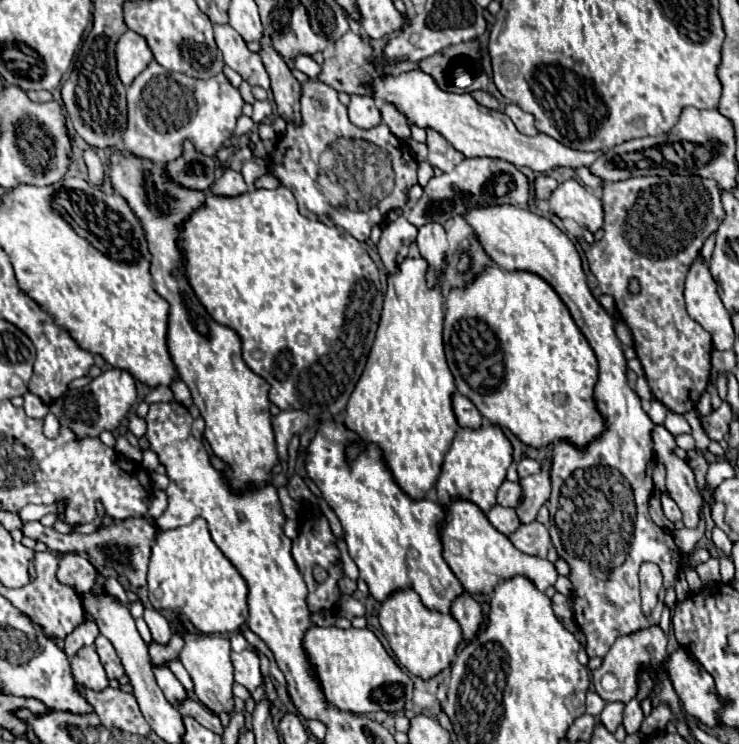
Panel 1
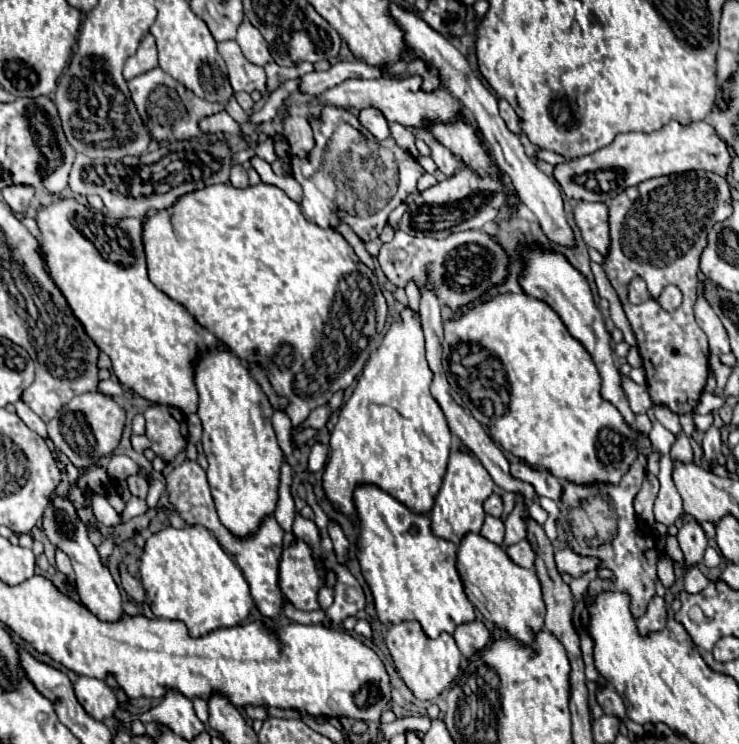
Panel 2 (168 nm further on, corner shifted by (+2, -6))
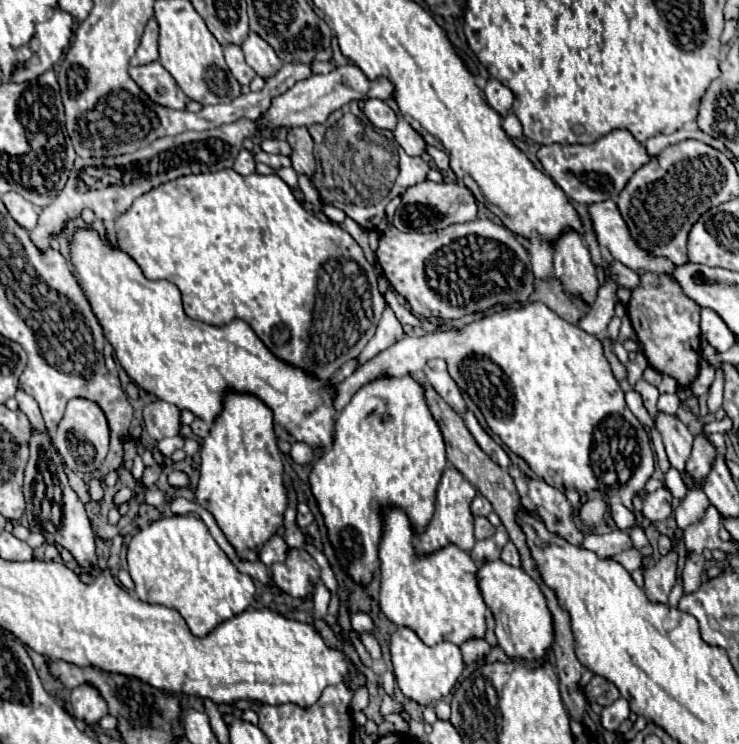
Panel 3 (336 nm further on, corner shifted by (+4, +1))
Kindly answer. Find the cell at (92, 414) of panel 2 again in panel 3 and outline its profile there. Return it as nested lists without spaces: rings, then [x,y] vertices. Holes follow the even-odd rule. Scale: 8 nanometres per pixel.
[[[72,399],[54,435],[54,445],[60,451],[66,467],[78,473],[94,473],[96,469],[100,469],[108,453],[108,441],[110,441],[110,429],[106,417],[102,415],[102,409],[96,403],[90,403],[88,399]]]

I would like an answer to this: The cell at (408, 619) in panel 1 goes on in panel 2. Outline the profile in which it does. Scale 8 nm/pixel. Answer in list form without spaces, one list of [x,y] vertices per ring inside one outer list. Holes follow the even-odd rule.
[[[416,620],[390,624],[386,634],[386,646],[390,650],[398,674],[404,678],[406,686],[414,692],[418,700],[434,700],[446,686],[450,686],[450,682],[460,672],[462,654],[456,646],[454,636],[442,632],[438,638],[430,638],[424,634],[422,626]]]

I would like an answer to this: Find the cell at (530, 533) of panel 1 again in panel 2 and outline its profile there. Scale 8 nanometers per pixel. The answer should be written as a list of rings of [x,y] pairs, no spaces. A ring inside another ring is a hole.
[[[520,540],[512,546],[508,546],[508,556],[522,568],[534,568],[534,560],[536,560],[536,554],[532,550],[532,544],[528,540]]]

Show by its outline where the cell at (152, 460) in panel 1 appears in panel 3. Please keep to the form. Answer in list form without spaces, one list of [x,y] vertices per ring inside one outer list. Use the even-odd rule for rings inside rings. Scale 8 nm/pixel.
[[[180,435],[166,437],[166,439],[158,441],[158,449],[162,451],[162,455],[172,455],[176,449],[182,449],[182,447],[184,447],[184,439]]]

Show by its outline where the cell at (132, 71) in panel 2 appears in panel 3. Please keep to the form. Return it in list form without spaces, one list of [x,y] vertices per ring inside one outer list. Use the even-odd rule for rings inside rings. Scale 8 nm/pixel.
[[[150,19],[146,25],[146,31],[142,35],[140,47],[136,49],[132,65],[148,65],[158,59],[158,23],[156,19]]]

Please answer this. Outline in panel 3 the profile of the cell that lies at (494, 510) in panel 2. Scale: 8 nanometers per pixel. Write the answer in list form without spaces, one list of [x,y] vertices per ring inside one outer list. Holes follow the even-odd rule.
[[[478,493],[478,495],[474,497],[470,509],[472,509],[472,515],[474,515],[474,517],[478,517],[478,515],[486,517],[486,515],[492,511],[492,505],[490,505],[490,501],[488,501],[482,493]]]

